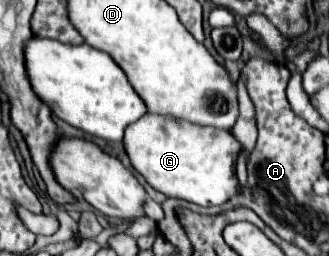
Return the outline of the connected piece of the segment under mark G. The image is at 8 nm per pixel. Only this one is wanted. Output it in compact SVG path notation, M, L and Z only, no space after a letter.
M147 112L125 130L123 142L131 166L147 184L169 198L181 198L199 206L219 206L239 190L235 164L241 144L227 130Z

